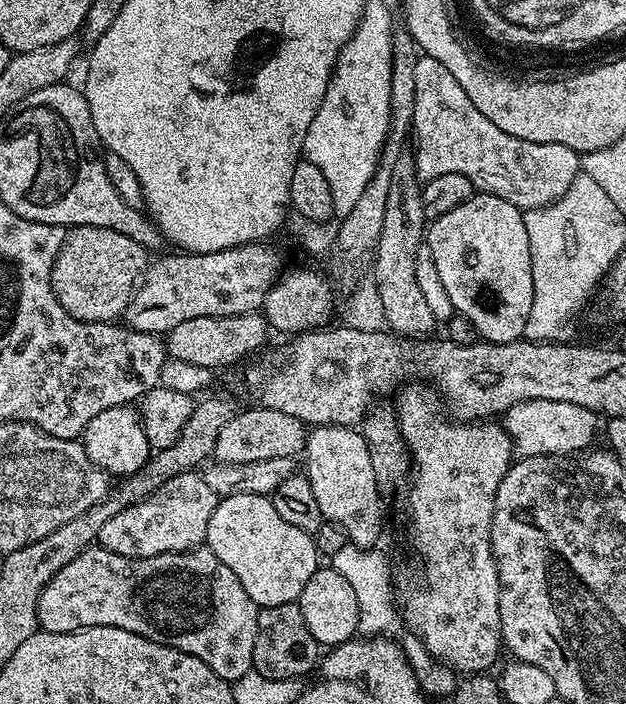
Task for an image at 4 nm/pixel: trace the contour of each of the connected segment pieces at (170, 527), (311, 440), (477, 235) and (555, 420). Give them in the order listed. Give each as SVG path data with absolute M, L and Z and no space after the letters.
M195 471L170 478L150 498L114 514L98 537L99 547L130 558L146 558L171 552L188 552L201 547L208 539L210 514L214 514L218 497Z
M322 424L313 427L307 433L302 449L302 457L310 486L314 486L314 498L318 502L318 510L322 510L325 521L336 524L345 537L359 548L375 549L380 544L380 531L384 528L384 508L380 505L382 489L376 485L372 455L364 441L363 431L347 424Z
M489 192L473 194L462 206L454 206L450 214L442 214L442 218L431 221L426 228L426 247L434 258L434 266L438 266L438 274L442 277L442 283L446 285L446 294L450 294L450 302L453 309L459 315L470 318L474 322L477 337L483 338L489 344L501 344L502 342L514 342L524 336L526 322L530 318L530 302L534 302L534 278L530 266L530 238L526 238L526 222L524 212L515 208L510 202L502 198L492 196Z
M525 400L516 404L503 417L512 447L517 457L521 456L566 456L585 451L596 436L597 413L570 402L553 400Z

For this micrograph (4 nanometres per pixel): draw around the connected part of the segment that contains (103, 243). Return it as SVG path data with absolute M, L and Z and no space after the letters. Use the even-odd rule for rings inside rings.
M81 224L65 235L64 245L58 250L52 267L52 292L58 298L62 310L79 320L102 324L123 317L132 294L140 283L146 267L146 250L118 234L118 230L106 230L98 226Z

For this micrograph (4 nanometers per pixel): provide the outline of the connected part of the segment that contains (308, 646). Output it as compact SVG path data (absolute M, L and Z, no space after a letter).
M299 603L260 608L258 614L258 638L254 638L252 667L262 678L286 678L300 680L308 671L317 667L322 656L322 646L310 634L306 618L302 618Z

